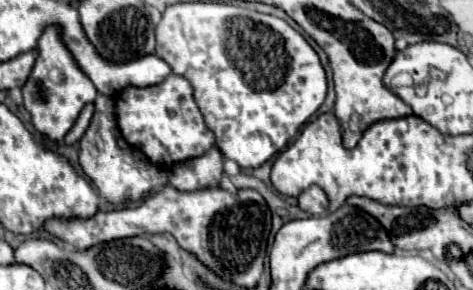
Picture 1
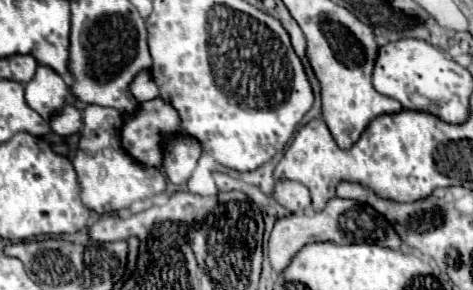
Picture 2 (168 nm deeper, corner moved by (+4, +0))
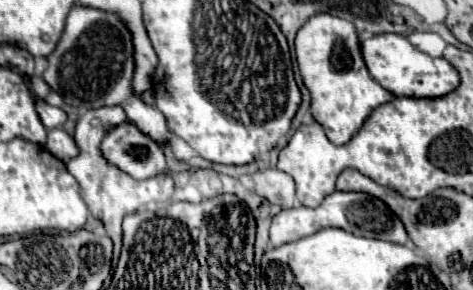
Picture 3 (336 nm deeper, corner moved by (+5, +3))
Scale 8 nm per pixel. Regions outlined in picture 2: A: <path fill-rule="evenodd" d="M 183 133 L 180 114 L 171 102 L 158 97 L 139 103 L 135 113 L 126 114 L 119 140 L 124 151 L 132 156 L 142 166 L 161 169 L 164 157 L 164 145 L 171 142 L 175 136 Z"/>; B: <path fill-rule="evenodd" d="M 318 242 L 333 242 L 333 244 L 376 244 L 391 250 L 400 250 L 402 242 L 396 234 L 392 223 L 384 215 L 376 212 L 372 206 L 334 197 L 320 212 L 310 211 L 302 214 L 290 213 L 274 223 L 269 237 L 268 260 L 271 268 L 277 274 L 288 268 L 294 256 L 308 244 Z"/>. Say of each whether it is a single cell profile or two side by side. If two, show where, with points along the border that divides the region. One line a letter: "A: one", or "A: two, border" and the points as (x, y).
A: one
B: one

